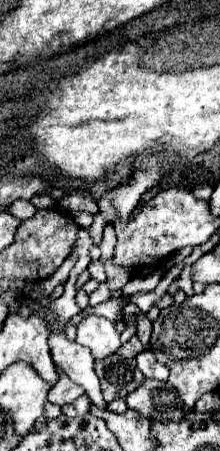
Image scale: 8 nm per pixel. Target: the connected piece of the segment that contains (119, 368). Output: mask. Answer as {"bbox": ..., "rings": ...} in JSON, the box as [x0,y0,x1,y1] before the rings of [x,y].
{"bbox":[94,353,144,403],"rings":[[[118,353],[106,357],[104,361],[96,361],[94,371],[100,377],[106,403],[110,403],[114,397],[126,397],[144,379],[144,375],[136,367],[136,359],[124,359]]]}

